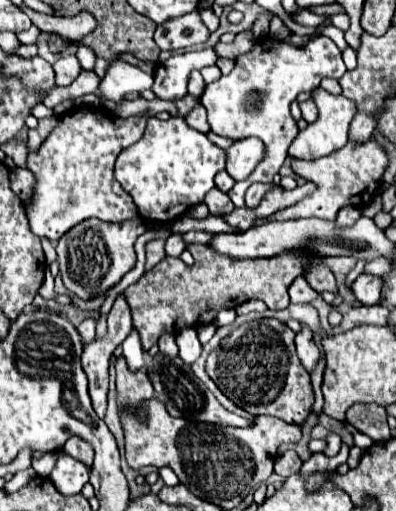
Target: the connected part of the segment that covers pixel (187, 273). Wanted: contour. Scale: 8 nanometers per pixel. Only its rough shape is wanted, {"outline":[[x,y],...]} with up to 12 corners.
{"outline":[[187,245],[125,289],[143,349],[249,299],[285,309],[325,257]]}

